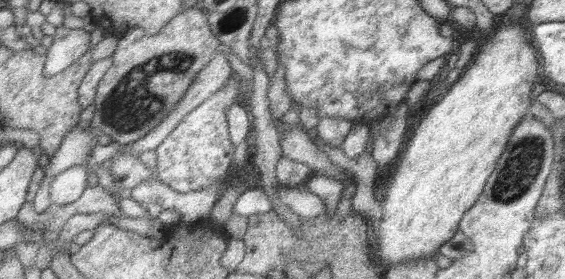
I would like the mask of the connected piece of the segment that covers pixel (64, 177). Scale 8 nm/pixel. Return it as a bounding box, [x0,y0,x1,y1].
[48,164,90,206]

